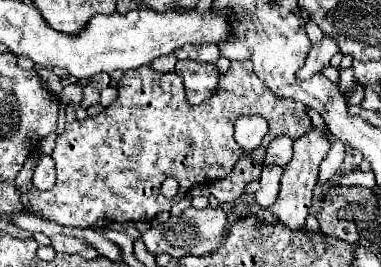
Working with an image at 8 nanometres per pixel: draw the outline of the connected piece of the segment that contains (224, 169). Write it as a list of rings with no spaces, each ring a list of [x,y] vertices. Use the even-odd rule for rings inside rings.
[[[232,61],[230,69],[220,75],[216,93],[202,105],[186,103],[182,79],[176,73],[156,73],[150,65],[132,69],[118,81],[116,101],[100,115],[66,123],[66,129],[56,137],[56,147],[52,151],[58,175],[56,185],[52,191],[38,191],[32,187],[28,193],[28,209],[44,219],[68,227],[94,227],[98,219],[112,219],[118,223],[152,221],[158,213],[170,211],[170,207],[180,201],[194,185],[222,179],[232,171],[234,163],[244,155],[244,149],[234,141],[234,121],[242,115],[262,115],[268,121],[266,137],[262,139],[260,147],[252,151],[252,159],[256,163],[264,161],[266,147],[274,137],[286,135],[296,141],[306,133],[306,129],[312,127],[306,107],[296,101],[274,97],[274,93],[262,85],[250,61]],[[166,177],[174,177],[180,183],[178,195],[174,199],[166,199],[160,193],[160,185]]]

